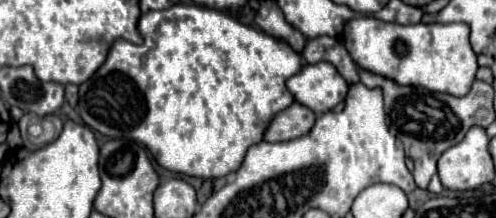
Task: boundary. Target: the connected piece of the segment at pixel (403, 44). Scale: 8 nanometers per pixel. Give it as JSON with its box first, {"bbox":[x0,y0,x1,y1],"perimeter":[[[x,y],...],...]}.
{"bbox":[343,17,479,97],"perimeter":[[[359,17],[345,25],[343,43],[359,69],[383,75],[397,85],[425,87],[455,97],[469,93],[479,67],[477,55],[469,43],[469,27],[465,23],[397,25]]]}

